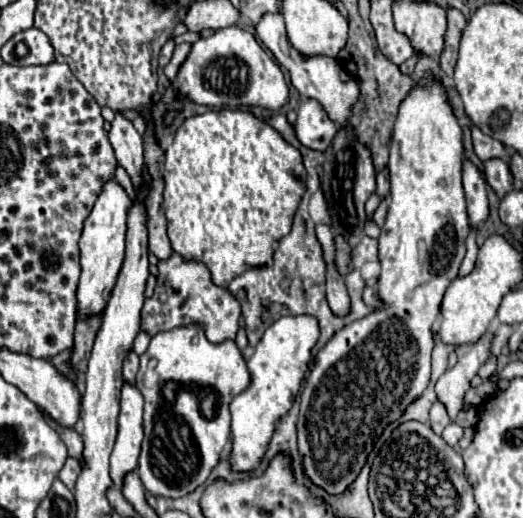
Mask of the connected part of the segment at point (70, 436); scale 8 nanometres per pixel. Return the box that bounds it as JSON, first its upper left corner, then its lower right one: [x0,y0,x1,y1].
[42,412,84,466]

